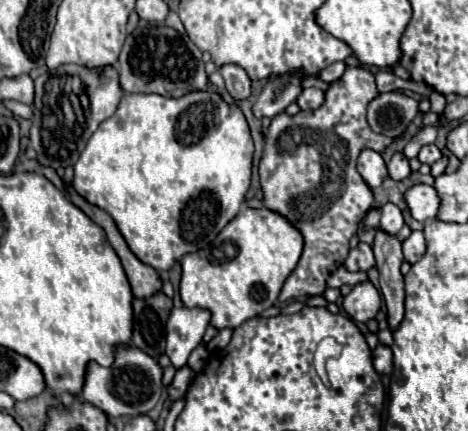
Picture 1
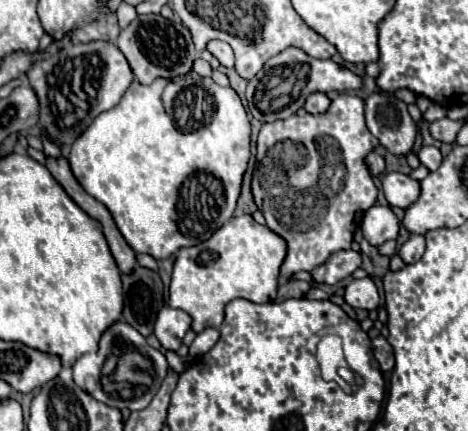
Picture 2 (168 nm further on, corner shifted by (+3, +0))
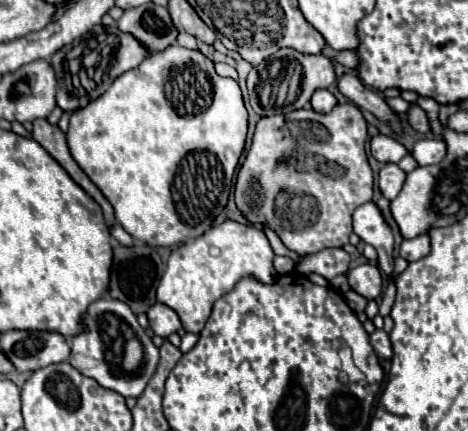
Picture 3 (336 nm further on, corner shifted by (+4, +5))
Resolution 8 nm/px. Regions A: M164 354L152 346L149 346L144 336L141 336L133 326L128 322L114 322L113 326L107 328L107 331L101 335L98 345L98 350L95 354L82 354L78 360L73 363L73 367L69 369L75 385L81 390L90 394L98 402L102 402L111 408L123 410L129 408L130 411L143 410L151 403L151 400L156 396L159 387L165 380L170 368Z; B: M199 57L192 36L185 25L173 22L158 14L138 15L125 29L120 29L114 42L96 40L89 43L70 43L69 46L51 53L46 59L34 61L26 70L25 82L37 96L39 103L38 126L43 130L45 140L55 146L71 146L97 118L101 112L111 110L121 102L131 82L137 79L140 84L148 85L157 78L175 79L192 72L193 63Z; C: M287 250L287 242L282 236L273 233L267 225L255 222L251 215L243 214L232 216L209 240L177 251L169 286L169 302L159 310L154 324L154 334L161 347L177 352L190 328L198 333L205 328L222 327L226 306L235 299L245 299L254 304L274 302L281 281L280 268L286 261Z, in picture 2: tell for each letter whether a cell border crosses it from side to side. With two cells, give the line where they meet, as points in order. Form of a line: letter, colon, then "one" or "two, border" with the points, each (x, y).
A: one
B: two, border (114, 42), (124, 56), (134, 78)
C: two, border (167, 304), (185, 311), (192, 320), (191, 327)

